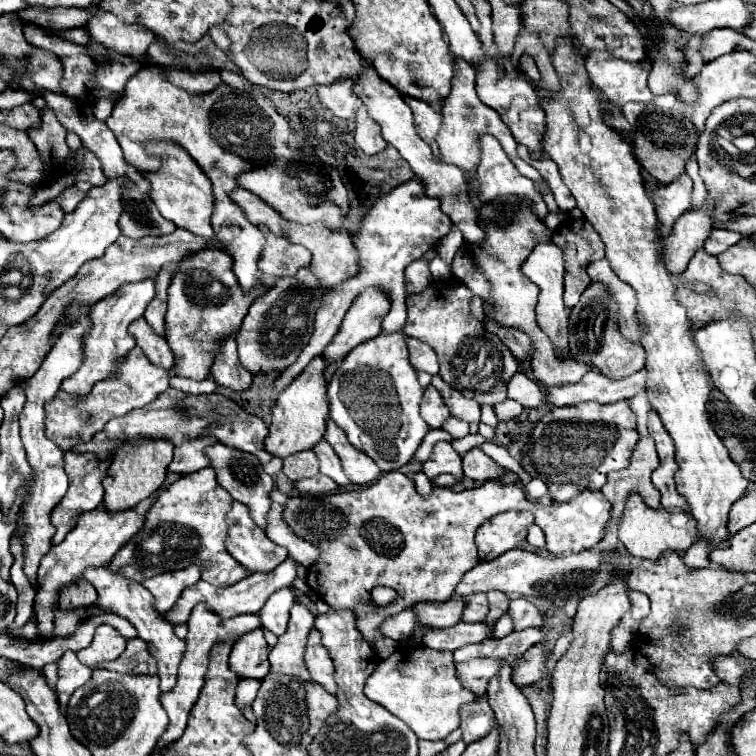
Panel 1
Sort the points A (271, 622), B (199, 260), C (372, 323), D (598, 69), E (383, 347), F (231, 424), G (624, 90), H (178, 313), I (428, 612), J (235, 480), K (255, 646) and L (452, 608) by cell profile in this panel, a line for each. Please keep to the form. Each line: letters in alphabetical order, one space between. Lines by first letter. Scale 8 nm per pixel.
A
B H
C
D G
E
F
I L
J
K

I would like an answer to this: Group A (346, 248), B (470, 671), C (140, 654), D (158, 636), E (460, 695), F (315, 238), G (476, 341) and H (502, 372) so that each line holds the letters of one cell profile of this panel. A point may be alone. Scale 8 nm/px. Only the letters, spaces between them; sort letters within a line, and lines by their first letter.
A F
B
C
D
E
G H

